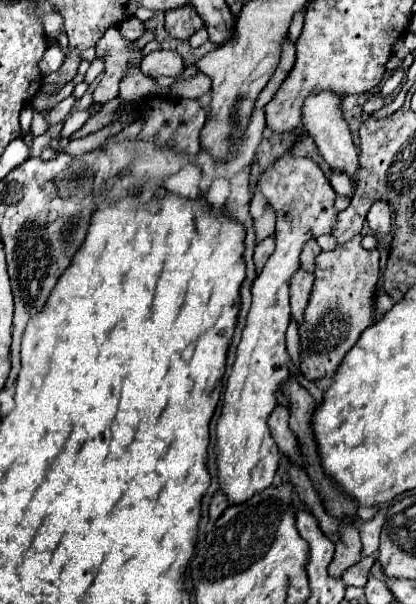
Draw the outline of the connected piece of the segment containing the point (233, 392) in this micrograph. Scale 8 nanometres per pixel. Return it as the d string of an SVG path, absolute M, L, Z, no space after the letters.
M285 152L259 174L255 186L275 210L277 246L253 282L253 304L237 346L233 370L227 380L223 410L215 430L219 490L227 496L229 504L243 504L257 492L269 488L273 482L279 464L279 448L269 434L267 418L269 410L277 406L277 392L281 392L279 386L289 378L289 354L285 350L285 330L291 318L289 280L299 268L303 244L311 238L331 234L331 228L337 222L337 210L333 208L335 192L329 188L329 180L323 170L311 158L295 158Z

